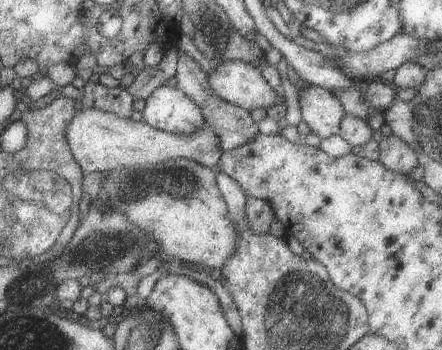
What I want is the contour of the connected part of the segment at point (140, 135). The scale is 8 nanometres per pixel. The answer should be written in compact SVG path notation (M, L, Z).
M78 106L75 116L67 125L68 145L80 167L87 173L92 171L120 171L152 169L167 160L188 158L212 169L219 165L222 155L218 135L207 125L190 135L174 135L150 127L144 121L106 113L102 109L83 109Z

